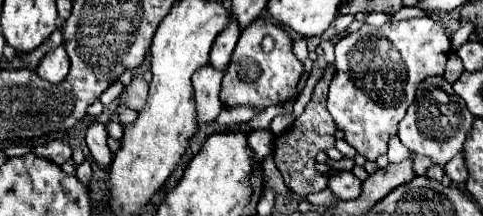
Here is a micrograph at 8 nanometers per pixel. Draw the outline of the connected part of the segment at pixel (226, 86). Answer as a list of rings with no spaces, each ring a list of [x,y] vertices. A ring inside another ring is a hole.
[[[256,19],[242,31],[240,41],[232,53],[232,59],[224,73],[220,101],[224,107],[246,105],[246,107],[254,107],[256,111],[262,113],[270,105],[294,101],[300,95],[298,83],[300,83],[302,75],[304,75],[304,65],[292,53],[292,37],[282,27],[278,27],[270,21],[264,21],[264,19]],[[266,35],[272,35],[276,41],[276,47],[272,53],[262,51],[260,43]]]

